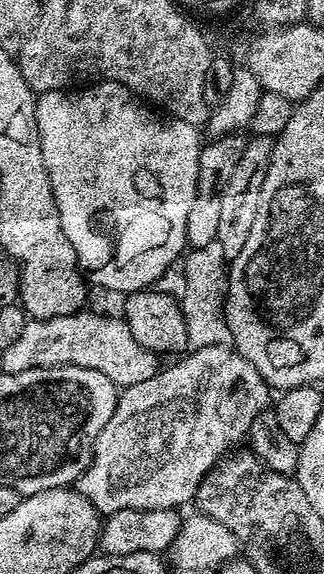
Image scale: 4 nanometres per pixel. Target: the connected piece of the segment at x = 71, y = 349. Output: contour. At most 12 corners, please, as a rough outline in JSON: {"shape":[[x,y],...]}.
{"shape":[[118,310],[36,316],[17,348],[24,368],[79,363],[126,389],[156,356]]}

